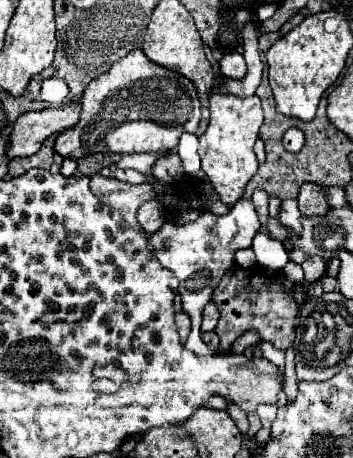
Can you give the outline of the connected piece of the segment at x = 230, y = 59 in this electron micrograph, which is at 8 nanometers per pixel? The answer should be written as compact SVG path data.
M237 52L225 54L219 64L221 64L221 74L225 78L231 78L231 80L243 80L243 76L247 72L247 66L245 66L243 56L237 54Z

